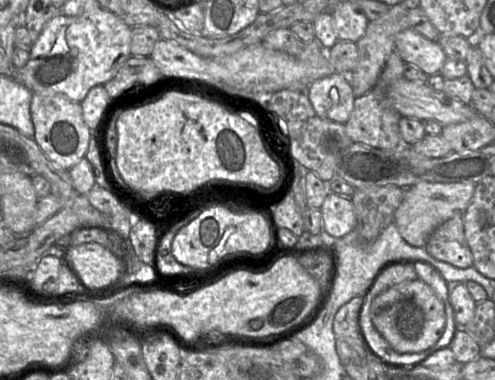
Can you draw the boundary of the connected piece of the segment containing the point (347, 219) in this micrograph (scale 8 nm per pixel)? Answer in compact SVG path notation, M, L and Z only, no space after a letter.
M336 193L327 195L320 207L324 231L334 238L349 234L356 226L356 215L351 197Z

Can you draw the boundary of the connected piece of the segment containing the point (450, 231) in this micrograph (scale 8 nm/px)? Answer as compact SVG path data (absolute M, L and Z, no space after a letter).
M456 214L439 225L425 245L434 258L458 268L473 266L473 255L464 234L463 214Z

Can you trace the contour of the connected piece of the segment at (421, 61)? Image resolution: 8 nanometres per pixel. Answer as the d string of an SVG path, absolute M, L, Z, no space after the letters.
M413 29L400 32L395 39L395 51L405 63L413 64L426 74L440 74L447 59L435 40L429 40Z

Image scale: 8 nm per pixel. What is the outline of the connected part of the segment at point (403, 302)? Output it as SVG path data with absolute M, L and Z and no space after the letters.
M420 279L401 282L376 296L370 306L370 317L379 333L399 353L416 353L431 348L446 326L444 302Z

